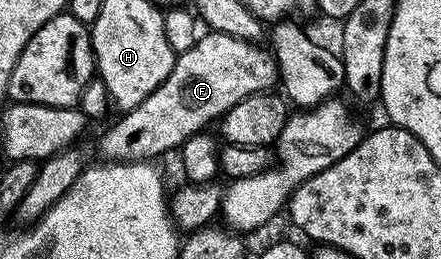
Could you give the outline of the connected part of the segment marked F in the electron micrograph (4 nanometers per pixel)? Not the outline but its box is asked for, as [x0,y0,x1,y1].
[100,32,278,162]

